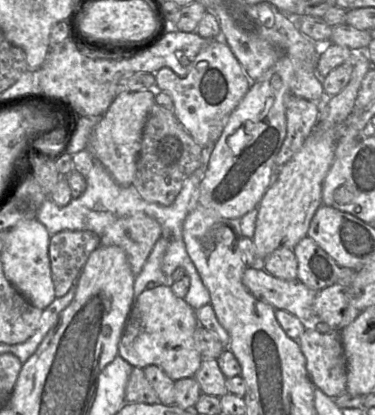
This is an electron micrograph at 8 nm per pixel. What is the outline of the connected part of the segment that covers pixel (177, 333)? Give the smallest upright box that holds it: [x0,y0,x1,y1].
[118,286,203,381]

